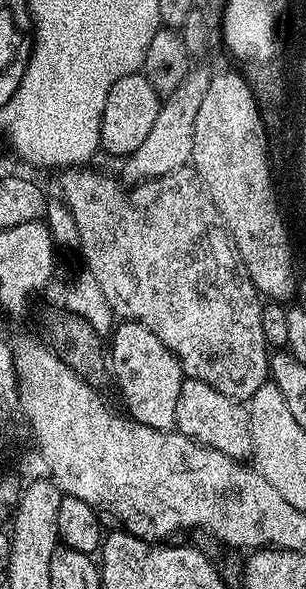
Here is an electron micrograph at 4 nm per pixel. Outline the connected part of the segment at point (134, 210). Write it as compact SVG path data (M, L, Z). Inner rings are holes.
M92 167L65 168L61 172L64 174L60 177L61 194L59 193L59 196L67 205L77 224L78 239L80 240L78 253L84 256L83 268L102 287L102 292L106 295L106 301L113 314L117 318L127 321L138 321L142 327L154 331L154 335L158 335L158 339L162 339L162 343L166 343L166 347L178 359L180 370L184 372L185 378L193 377L202 383L210 383L210 387L214 387L214 391L222 391L222 395L232 397L235 401L247 402L249 397L256 394L258 387L265 385L270 377L270 346L268 340L264 338L262 315L260 314L262 301L252 285L245 265L240 261L240 253L236 250L236 245L220 217L220 212L216 209L216 204L209 197L204 182L196 176L195 168L185 167L178 171L170 171L170 175L141 181L131 187L123 180L120 180L121 182L115 181L114 178L107 177L106 174L99 173L96 169L88 168Z

